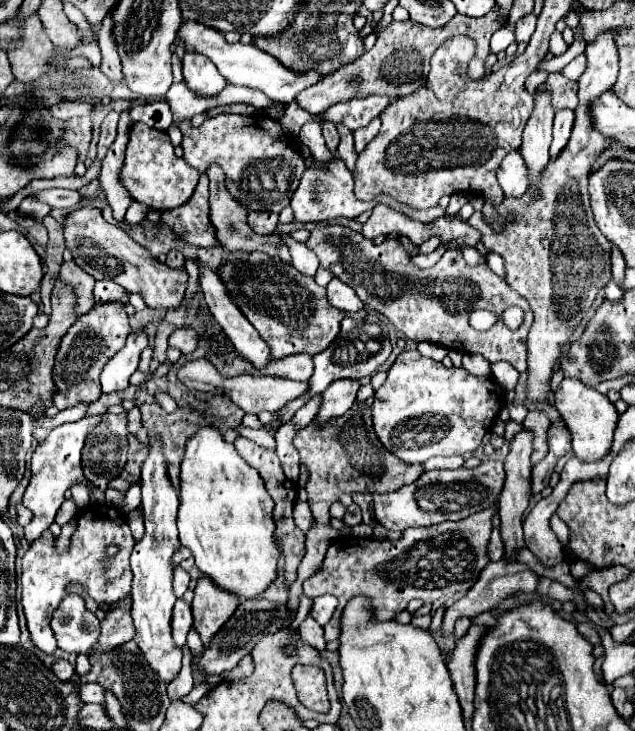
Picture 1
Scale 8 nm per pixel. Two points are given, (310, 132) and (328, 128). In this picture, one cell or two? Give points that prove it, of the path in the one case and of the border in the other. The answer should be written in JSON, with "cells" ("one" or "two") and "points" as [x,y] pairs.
{"cells":"two","points":[[322,121],[321,129],[325,143],[327,144],[329,151],[335,153]]}

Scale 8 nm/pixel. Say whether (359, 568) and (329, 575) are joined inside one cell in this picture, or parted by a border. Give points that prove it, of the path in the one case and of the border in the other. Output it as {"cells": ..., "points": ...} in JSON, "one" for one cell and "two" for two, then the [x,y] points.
{"cells":"one","points":[[349,585]]}

